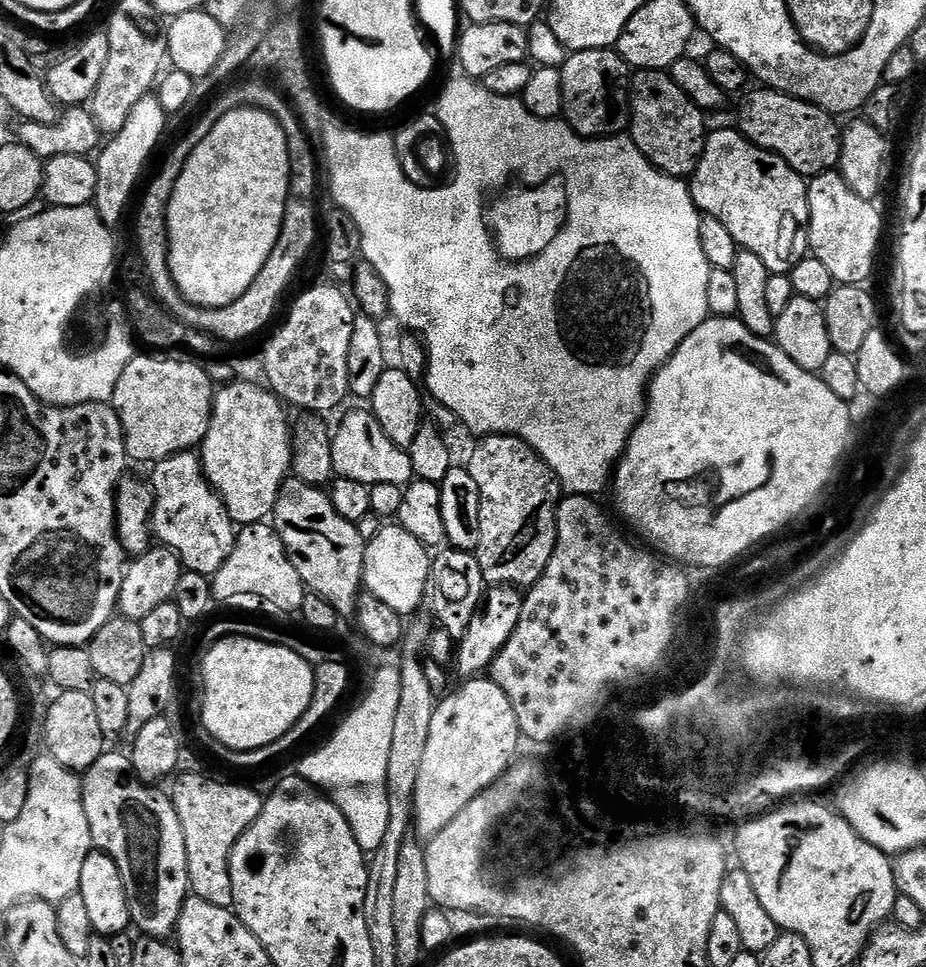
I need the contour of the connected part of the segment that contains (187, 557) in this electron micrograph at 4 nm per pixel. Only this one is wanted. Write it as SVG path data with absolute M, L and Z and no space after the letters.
M195 451L180 452L159 461L150 479L154 493L151 528L163 547L176 552L180 563L190 572L209 578L230 558L236 546L237 525L228 507L204 474L201 457Z

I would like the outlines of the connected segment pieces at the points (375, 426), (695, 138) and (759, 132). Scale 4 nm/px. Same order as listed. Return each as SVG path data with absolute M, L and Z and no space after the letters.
M371 410L352 412L334 428L332 453L337 477L345 476L369 486L373 484L407 486L414 479L411 455L394 442L390 442L390 438L382 430Z
M640 70L635 73L630 84L630 107L630 138L638 146L638 150L642 150L645 158L669 178L691 177L696 167L700 165L700 155L704 153L706 127L704 128L705 113L702 109L675 84L671 75L664 70L658 72Z
M763 91L754 93L740 112L738 128L744 137L767 152L778 154L805 178L833 171L840 163L842 145L842 128L836 125L837 117L816 104L787 96L785 92Z

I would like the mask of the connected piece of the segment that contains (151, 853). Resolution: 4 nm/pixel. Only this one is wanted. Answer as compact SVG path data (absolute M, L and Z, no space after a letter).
M112 750L105 751L103 756L100 756L98 762L93 768L88 769L86 775L83 777L84 789L84 806L86 816L89 819L89 826L91 828L92 843L99 851L104 852L110 859L116 861L116 865L120 868L120 873L124 879L124 884L127 886L130 893L130 903L132 905L132 924L135 927L140 927L144 931L143 935L148 938L168 938L172 932L177 931L180 923L180 916L183 914L184 904L190 898L190 873L188 871L188 857L190 849L186 846L186 838L182 830L182 822L176 813L176 805L172 803L167 795L156 792L155 787L149 786L143 780L139 779L132 770L131 759L127 755L124 756L120 752L112 752Z

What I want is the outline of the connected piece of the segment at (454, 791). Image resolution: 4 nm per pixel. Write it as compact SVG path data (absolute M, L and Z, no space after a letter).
M472 678L464 682L457 692L449 691L437 703L436 713L433 716L432 733L429 738L429 749L424 755L420 773L416 776L414 808L416 804L417 822L424 828L439 830L452 821L459 821L464 816L463 812L480 795L483 797L489 791L487 788L504 771L507 773L513 767L512 759L516 756L516 747L519 744L522 744L522 737L518 718L514 714L514 706L510 702L510 698L506 698L506 690L502 690L502 686L498 686L490 678Z

